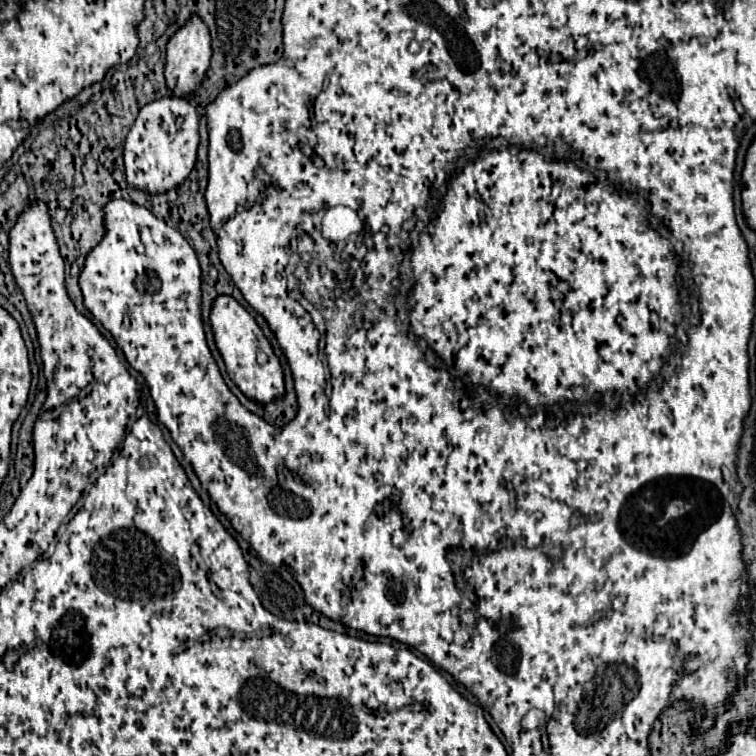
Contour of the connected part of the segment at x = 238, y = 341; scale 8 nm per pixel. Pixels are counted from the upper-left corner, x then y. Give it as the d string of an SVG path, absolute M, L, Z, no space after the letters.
M229 295L217 297L211 309L211 327L213 327L217 349L225 361L227 375L231 377L231 381L235 381L235 385L241 389L245 397L257 403L271 403L285 395L281 363L273 353L271 343L265 339L263 331L259 329L257 321L251 317L251 313L245 307L241 307Z

